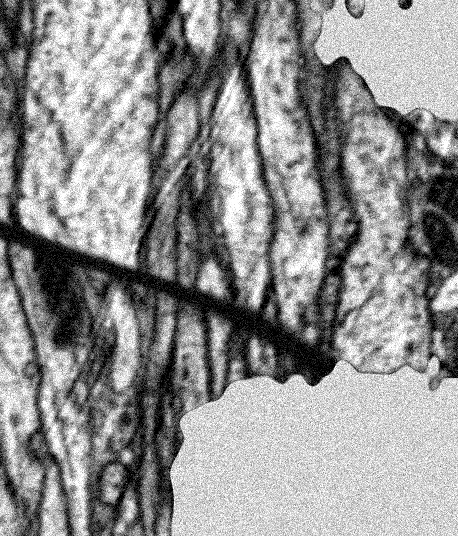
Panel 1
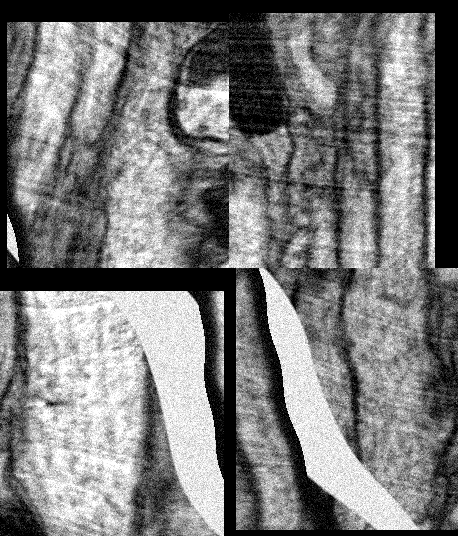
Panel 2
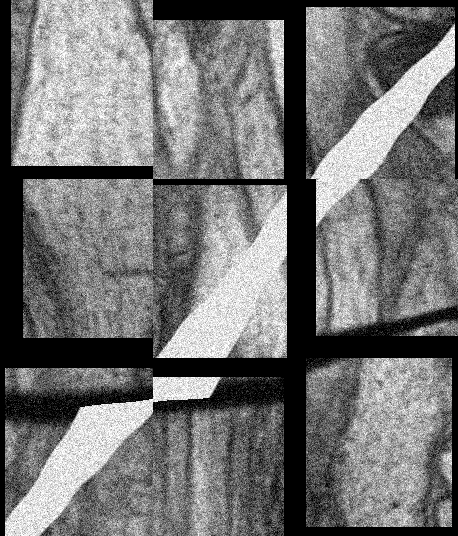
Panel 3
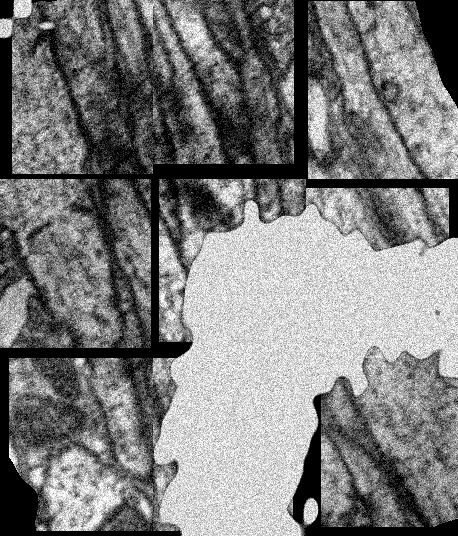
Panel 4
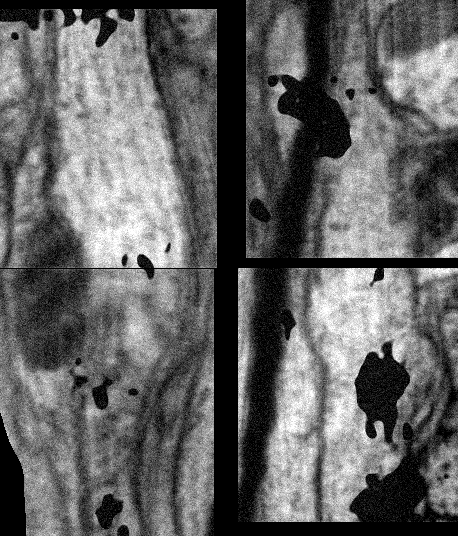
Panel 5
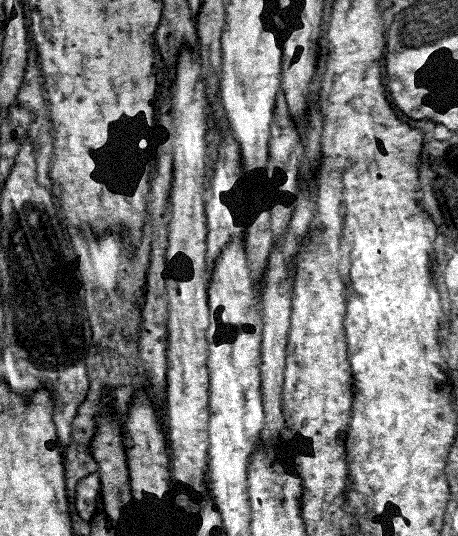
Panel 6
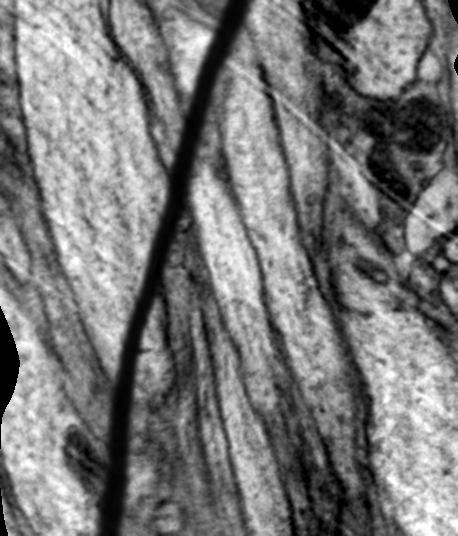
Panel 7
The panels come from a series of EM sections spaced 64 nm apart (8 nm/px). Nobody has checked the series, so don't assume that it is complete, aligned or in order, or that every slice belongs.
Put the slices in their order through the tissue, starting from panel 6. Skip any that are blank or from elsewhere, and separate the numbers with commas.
6, 2, 5, 1, 4, 3, 7

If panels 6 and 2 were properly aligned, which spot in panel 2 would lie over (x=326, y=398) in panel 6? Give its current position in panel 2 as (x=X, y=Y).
(x=330, y=389)

